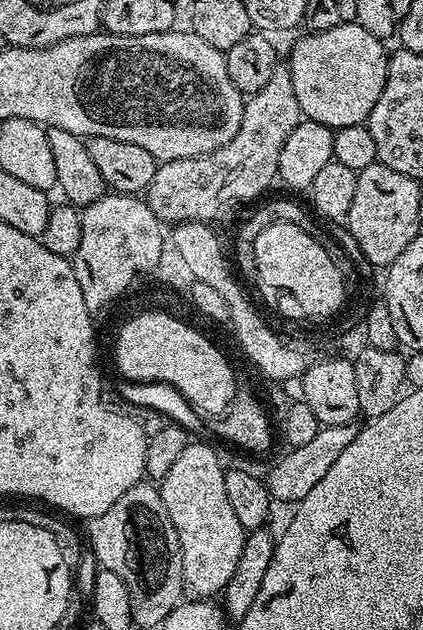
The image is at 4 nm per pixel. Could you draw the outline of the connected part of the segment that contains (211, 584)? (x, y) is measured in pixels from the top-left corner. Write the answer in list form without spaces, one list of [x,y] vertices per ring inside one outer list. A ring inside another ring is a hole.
[[[191,441],[187,449],[175,461],[175,466],[159,481],[159,490],[163,497],[163,505],[167,505],[167,513],[175,525],[175,533],[179,537],[179,549],[183,553],[184,594],[197,601],[209,601],[224,592],[227,581],[235,574],[235,565],[239,565],[239,553],[243,553],[247,532],[239,525],[239,517],[231,510],[227,501],[227,488],[223,485],[226,468],[221,467],[217,455],[205,443]]]

